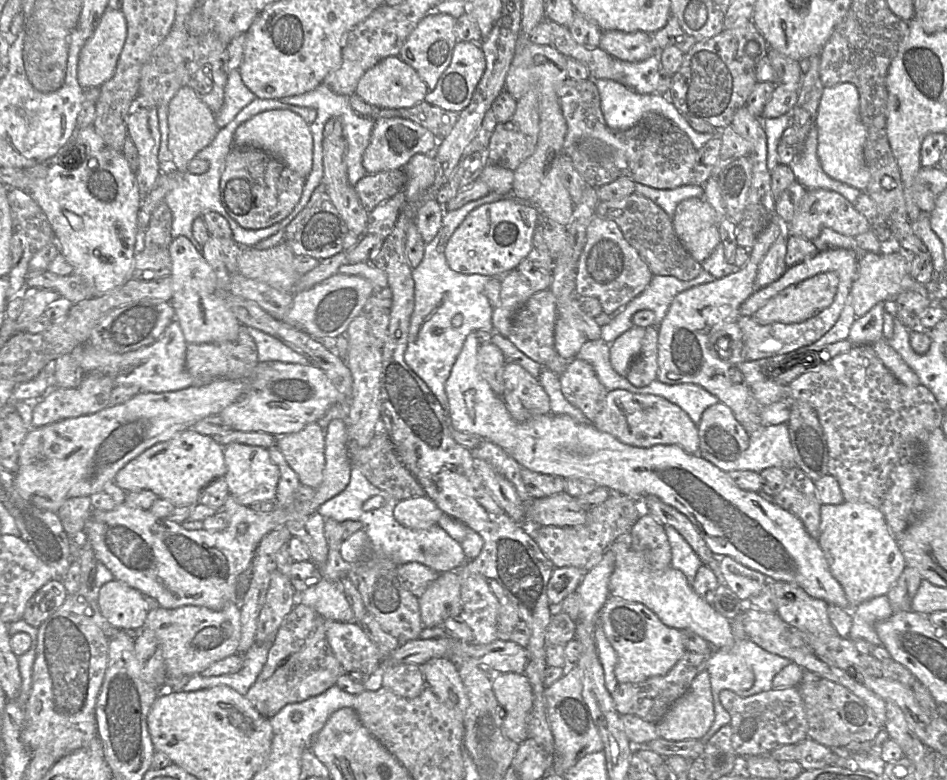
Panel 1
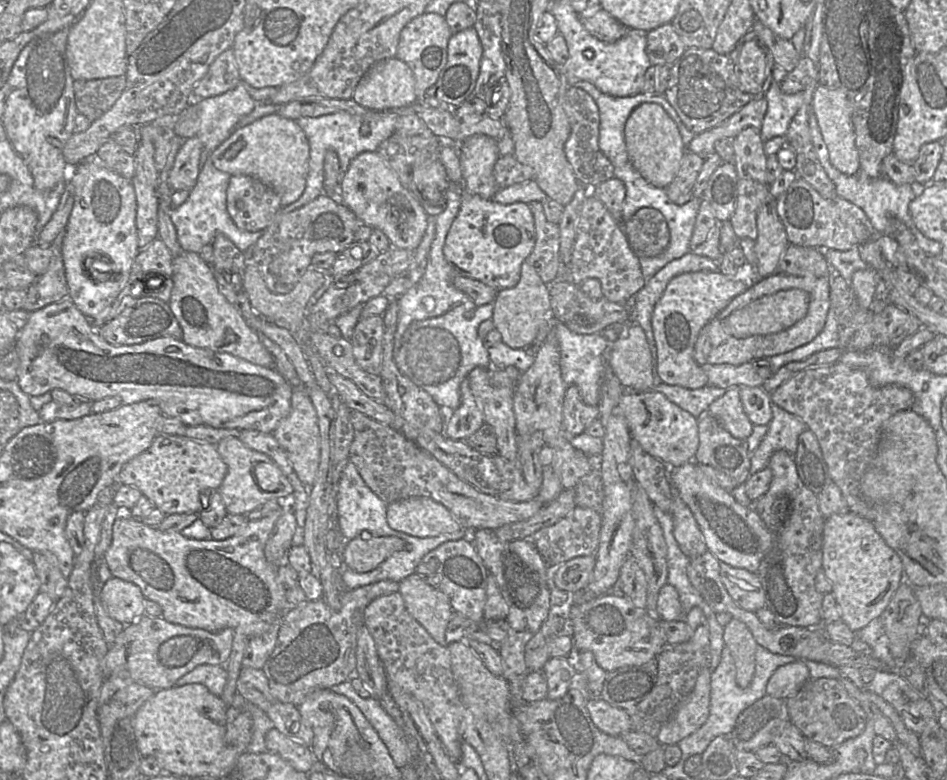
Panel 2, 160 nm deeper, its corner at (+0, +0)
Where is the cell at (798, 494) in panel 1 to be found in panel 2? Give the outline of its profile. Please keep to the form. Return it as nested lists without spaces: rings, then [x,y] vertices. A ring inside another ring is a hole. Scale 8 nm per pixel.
[[[786,450],[776,451],[770,458],[768,467],[772,480],[766,493],[752,502],[752,508],[758,513],[772,535],[772,545],[761,560],[758,576],[764,592],[764,606],[768,608],[780,625],[798,627],[821,627],[821,604],[825,594],[815,588],[815,575],[822,566],[822,533],[824,516],[818,506],[817,495],[801,481],[795,464],[794,455]]]

